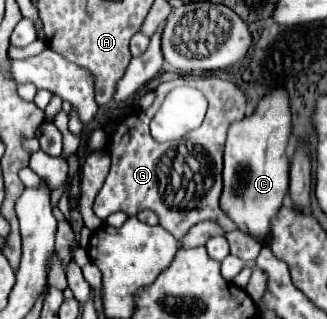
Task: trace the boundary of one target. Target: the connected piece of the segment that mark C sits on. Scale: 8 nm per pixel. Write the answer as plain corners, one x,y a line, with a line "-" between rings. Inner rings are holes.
273,90
271,94
267,94
257,110
249,116
249,118
243,118
241,122
235,122
231,124
229,132
227,132
227,144
225,144
225,168
223,168
223,192
221,192
221,210
237,224
237,228
245,234
249,234
251,238
255,238
259,244
267,244
267,236
269,236
269,230
271,230
271,220
273,216
279,212
279,208
283,206
283,200
287,196
287,190
289,190
289,162
287,162
287,144
289,144
289,136
291,136
291,110
289,110
289,100
287,100
287,94
283,90

